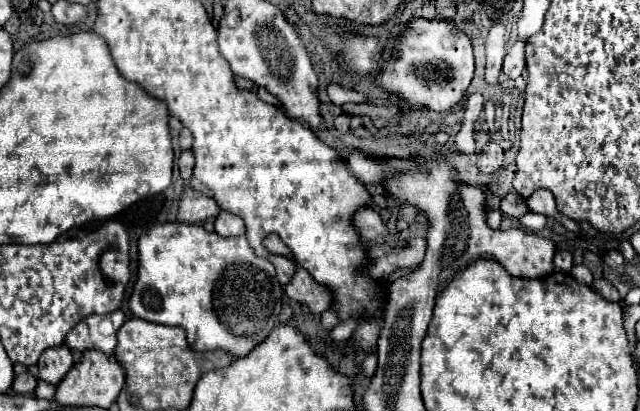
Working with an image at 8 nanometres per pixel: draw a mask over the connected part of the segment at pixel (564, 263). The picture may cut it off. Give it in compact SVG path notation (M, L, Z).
M567 250L555 252L555 271L563 271L563 273L569 273L573 267L573 257L571 253L567 253Z

